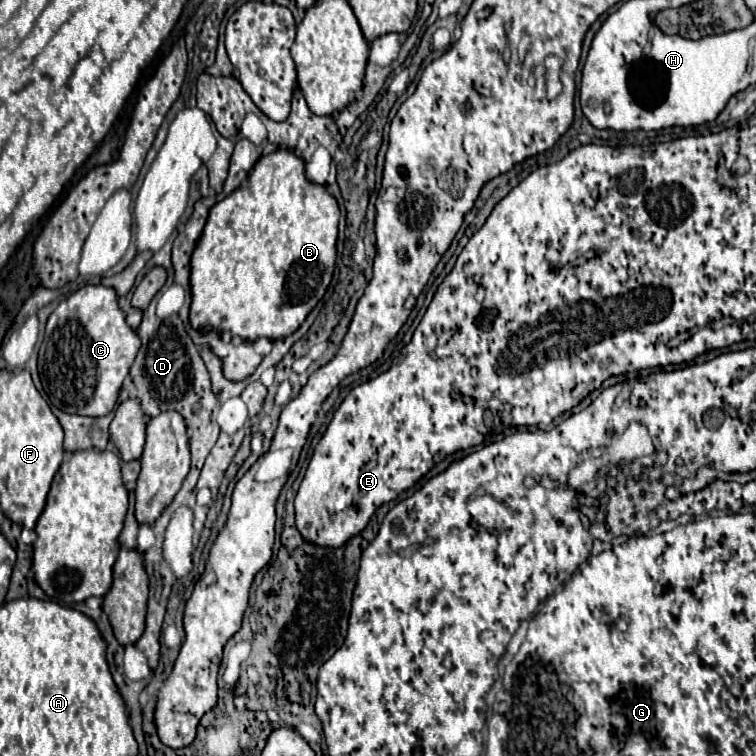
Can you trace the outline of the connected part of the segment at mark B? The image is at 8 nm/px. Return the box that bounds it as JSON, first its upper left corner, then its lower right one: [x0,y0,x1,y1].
[190,150,340,340]

